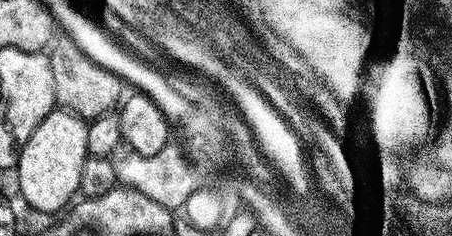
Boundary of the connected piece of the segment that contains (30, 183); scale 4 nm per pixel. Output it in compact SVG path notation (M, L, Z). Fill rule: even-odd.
M54 109L41 124L37 124L37 132L29 136L29 140L23 146L19 157L17 175L19 174L19 190L23 198L35 210L43 214L55 214L71 197L79 194L81 168L89 157L87 152L87 122L68 110Z

